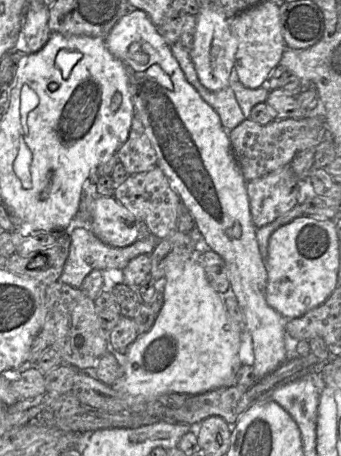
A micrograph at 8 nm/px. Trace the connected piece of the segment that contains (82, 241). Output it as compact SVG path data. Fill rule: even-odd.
M74 224L68 232L70 236L70 249L63 272L59 278L61 283L80 288L85 277L92 270L106 271L109 269L123 270L130 260L141 254L151 254L158 240L153 236L142 236L133 244L126 247L113 247L103 243L87 225Z

